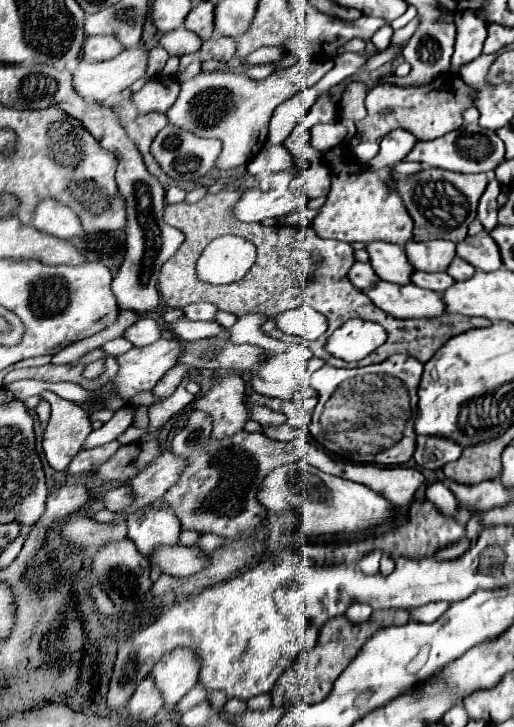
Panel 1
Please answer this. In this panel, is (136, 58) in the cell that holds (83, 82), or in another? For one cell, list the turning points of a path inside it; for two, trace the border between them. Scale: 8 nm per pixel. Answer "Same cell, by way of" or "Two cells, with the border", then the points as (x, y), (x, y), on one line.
Same cell, by way of (109, 77)

